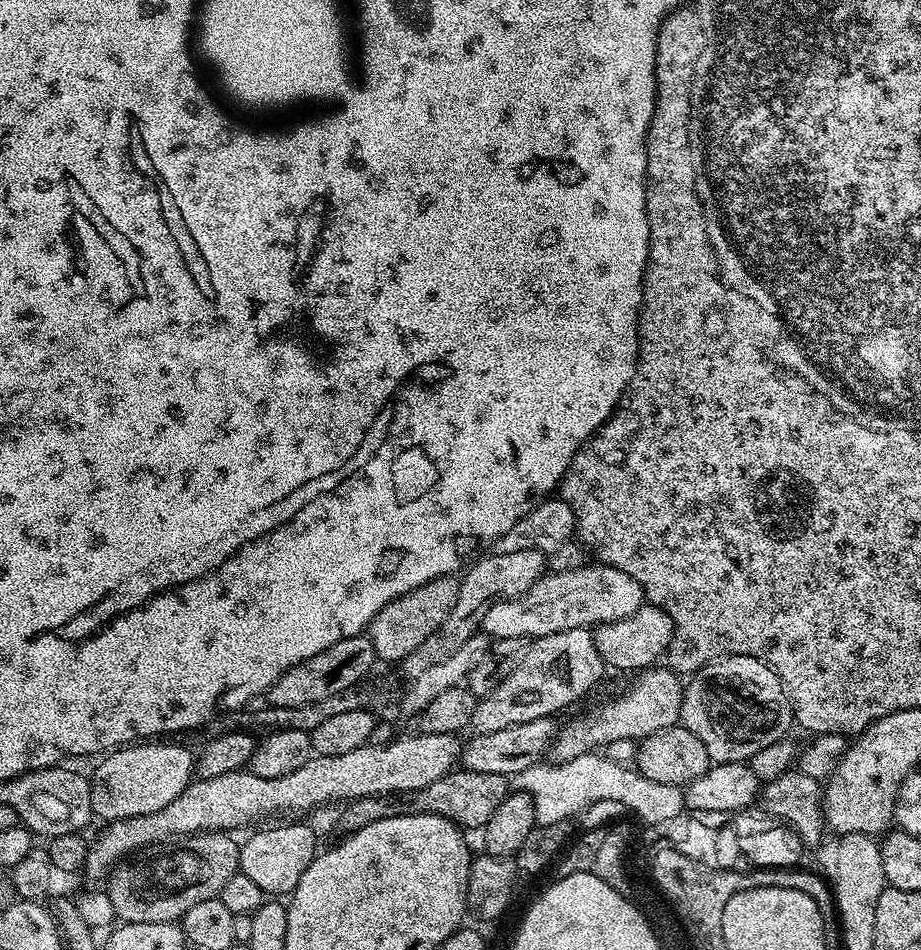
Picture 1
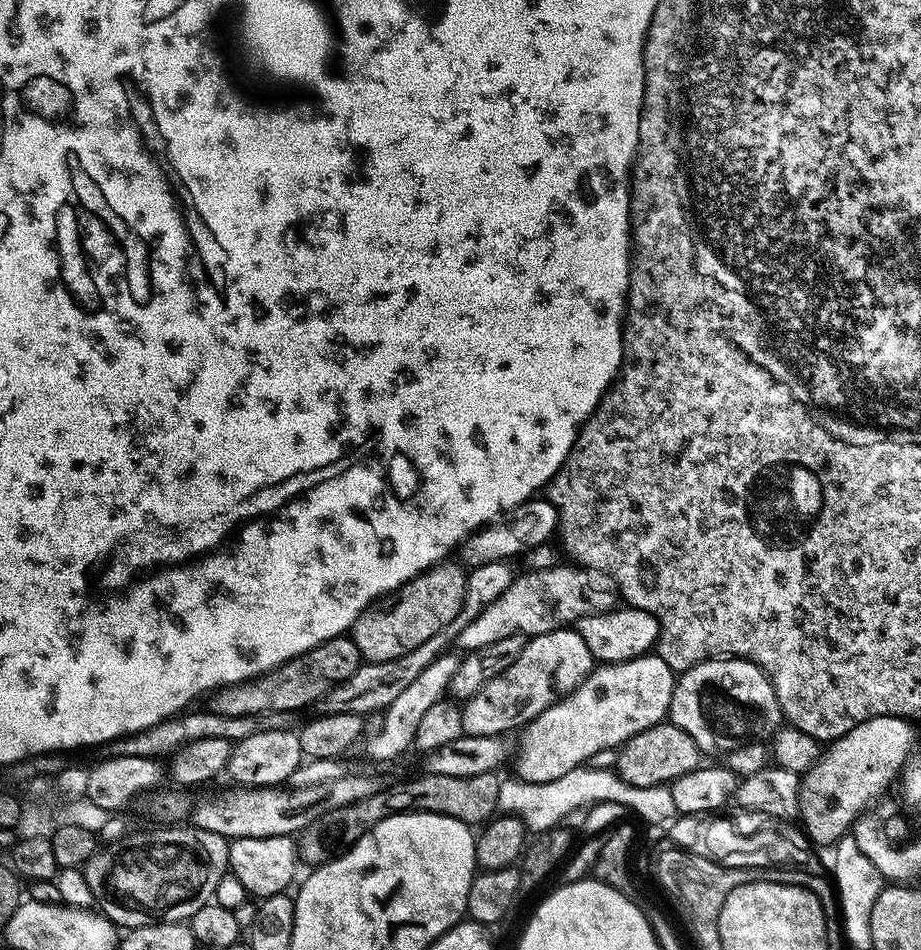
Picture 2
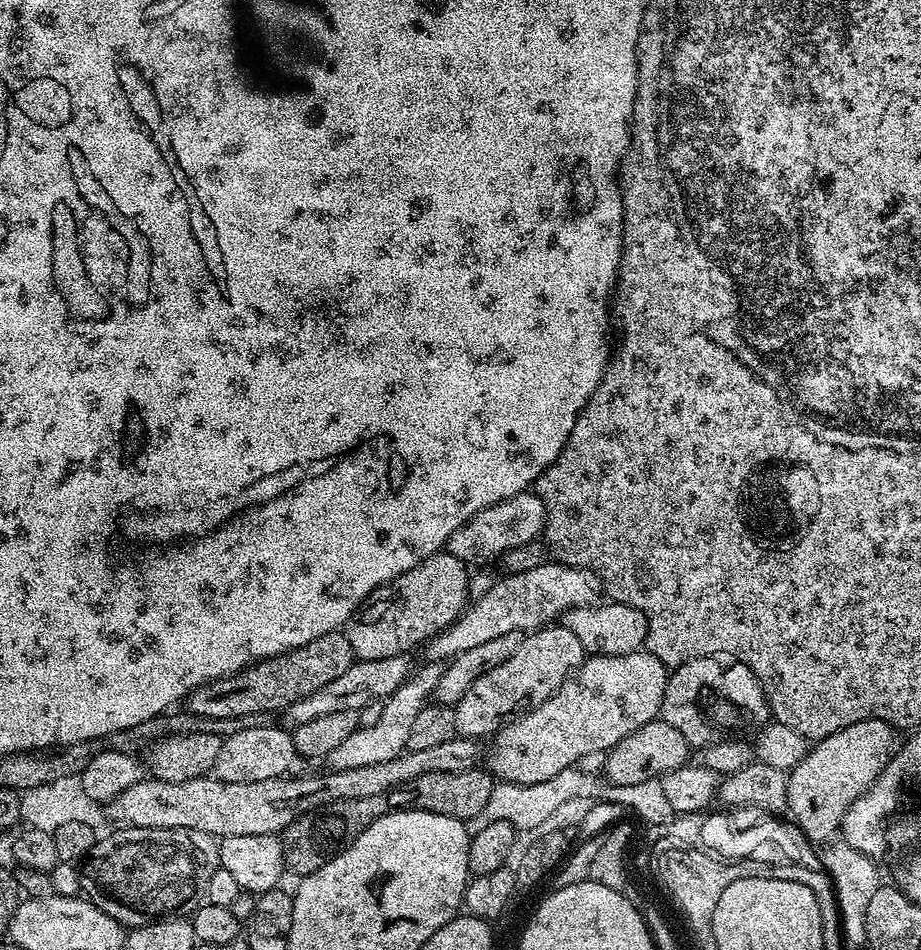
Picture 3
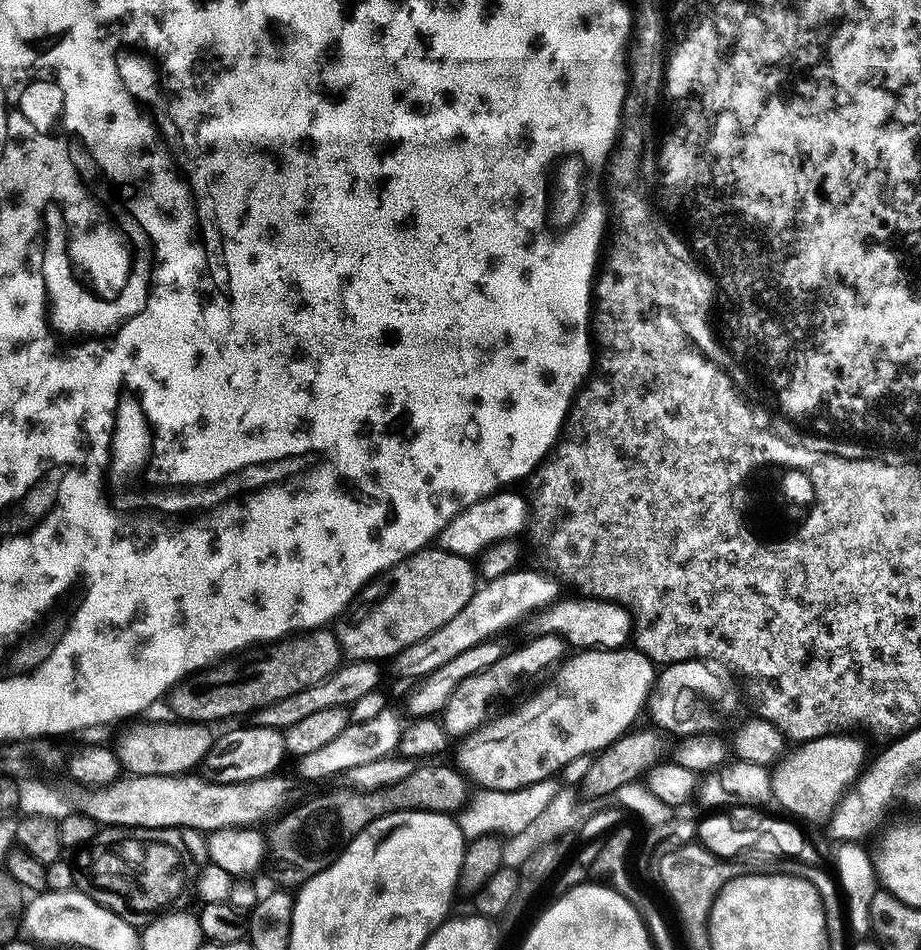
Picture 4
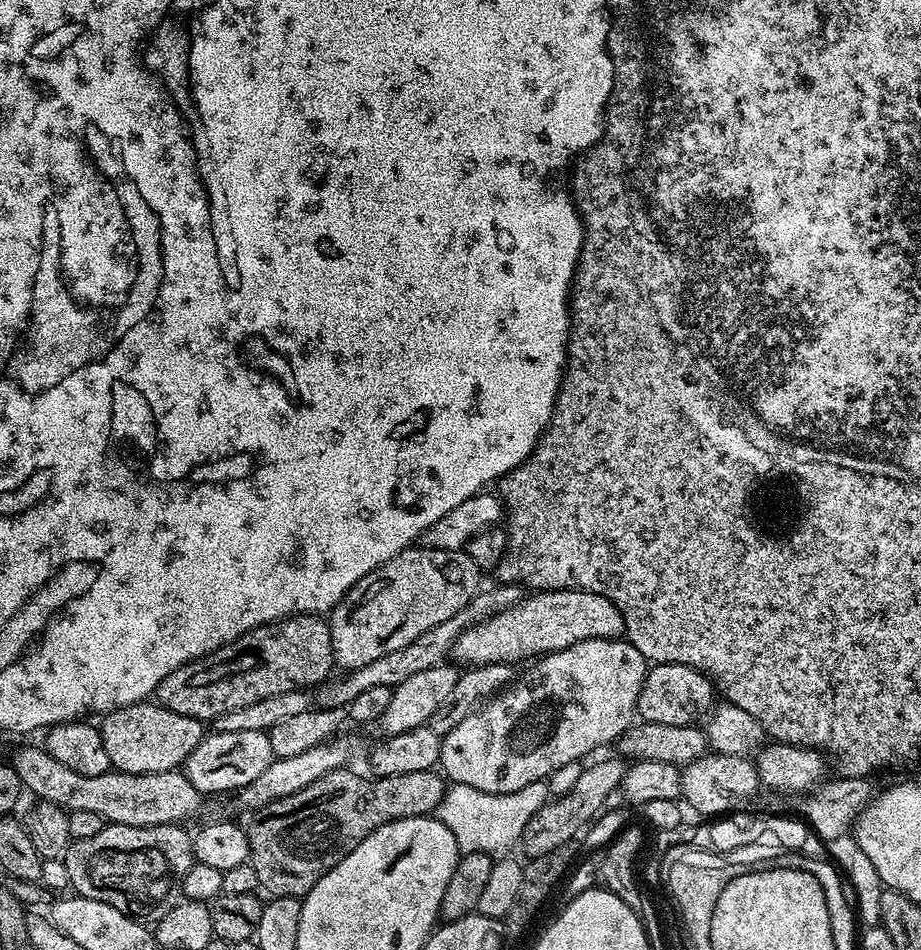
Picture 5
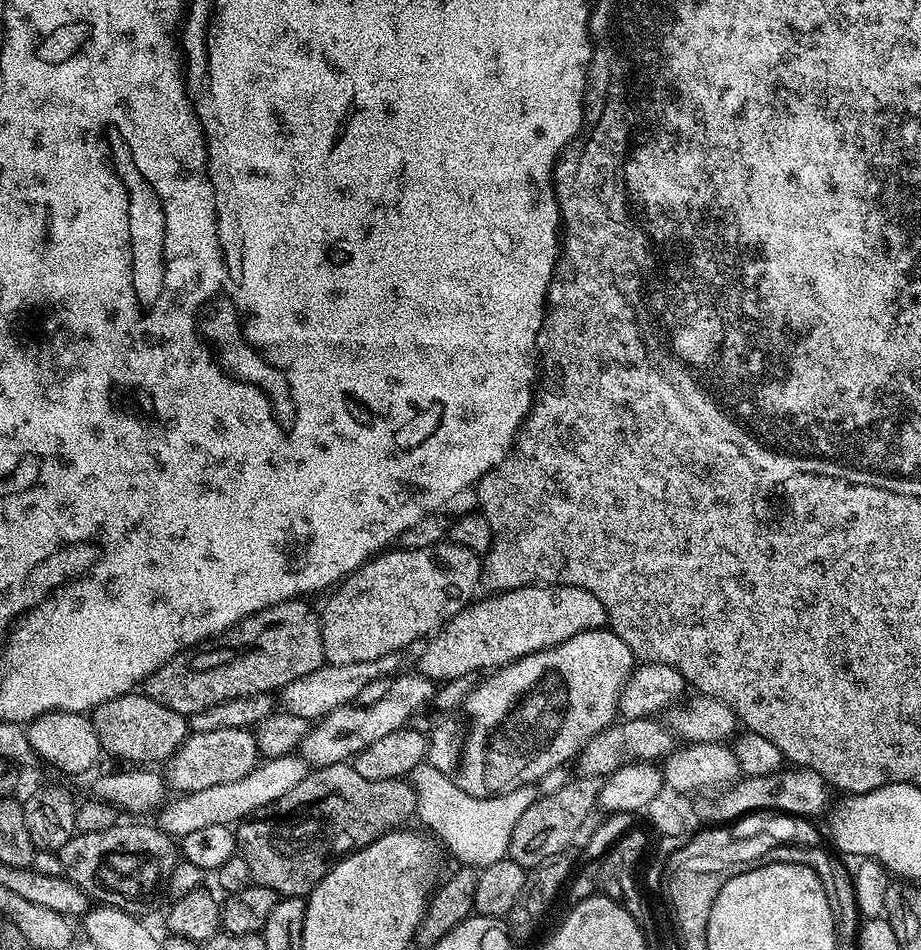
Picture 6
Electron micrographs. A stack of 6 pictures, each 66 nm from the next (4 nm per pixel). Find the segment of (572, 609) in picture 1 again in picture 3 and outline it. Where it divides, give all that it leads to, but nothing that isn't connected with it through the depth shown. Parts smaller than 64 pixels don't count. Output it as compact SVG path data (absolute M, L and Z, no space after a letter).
M545 562L534 570L513 572L503 578L505 580L497 579L486 595L473 599L451 627L428 641L423 649L425 661L451 662L458 654L462 654L462 650L482 646L482 642L502 638L502 634L527 633L529 630L543 628L559 621L571 608L598 604L602 600L599 576L583 568L570 568L559 562Z

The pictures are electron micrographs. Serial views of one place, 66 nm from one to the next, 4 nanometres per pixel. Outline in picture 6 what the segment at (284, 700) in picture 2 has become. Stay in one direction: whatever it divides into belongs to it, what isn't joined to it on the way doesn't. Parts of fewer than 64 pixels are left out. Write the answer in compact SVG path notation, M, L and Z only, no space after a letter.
M304 598L287 600L269 608L263 608L240 620L234 627L227 628L222 635L215 637L197 647L187 648L174 658L170 658L154 674L150 674L142 685L143 695L154 698L162 706L174 710L178 714L191 718L194 713L206 710L210 706L218 706L222 702L230 702L232 698L246 698L254 694L279 693L296 678L306 674L314 674L326 662L322 648L322 626L320 612L308 605Z

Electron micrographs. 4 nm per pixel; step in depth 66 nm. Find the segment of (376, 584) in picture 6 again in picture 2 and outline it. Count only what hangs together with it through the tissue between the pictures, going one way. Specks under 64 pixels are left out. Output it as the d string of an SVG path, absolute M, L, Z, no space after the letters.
M441 562L373 602L350 629L361 657L370 664L390 662L390 658L402 658L402 654L410 654L414 646L422 646L426 638L438 634L438 630L462 610L467 581L468 572L459 563Z

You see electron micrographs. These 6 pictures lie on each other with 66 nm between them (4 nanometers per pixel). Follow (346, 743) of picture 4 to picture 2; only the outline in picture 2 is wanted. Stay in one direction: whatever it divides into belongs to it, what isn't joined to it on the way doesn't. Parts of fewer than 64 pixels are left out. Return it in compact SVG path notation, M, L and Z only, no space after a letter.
M449 650L434 658L434 662L430 662L430 666L426 666L426 670L422 670L422 674L418 674L418 678L410 682L410 686L406 686L406 690L402 690L402 694L398 694L398 698L394 698L394 702L390 702L390 706L384 709L384 729L368 744L368 752L374 759L392 760L408 747L411 749L415 745L418 722L422 722L422 714L426 714L426 710L430 710L434 702L449 695L454 674L458 674L461 657L454 653L455 651Z

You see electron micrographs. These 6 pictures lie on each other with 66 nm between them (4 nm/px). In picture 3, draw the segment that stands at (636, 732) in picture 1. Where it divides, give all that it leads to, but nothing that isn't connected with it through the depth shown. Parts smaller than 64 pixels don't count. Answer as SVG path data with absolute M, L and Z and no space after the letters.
M646 650L621 656L589 655L559 692L523 713L511 725L509 736L499 737L500 752L512 756L512 764L496 760L491 771L500 772L499 779L504 782L537 784L573 767L582 754L608 751L626 734L659 717L669 675L665 664Z

